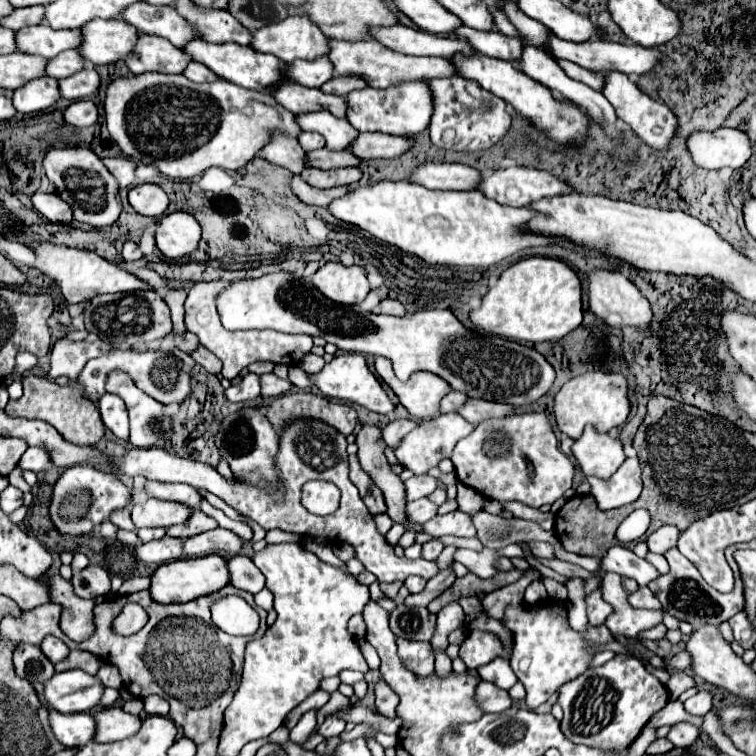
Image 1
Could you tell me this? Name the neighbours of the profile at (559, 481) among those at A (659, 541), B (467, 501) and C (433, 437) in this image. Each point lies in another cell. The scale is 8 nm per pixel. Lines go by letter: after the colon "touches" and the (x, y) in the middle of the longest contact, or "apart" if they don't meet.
A: apart
B: touches (472, 488)
C: touches (461, 439)

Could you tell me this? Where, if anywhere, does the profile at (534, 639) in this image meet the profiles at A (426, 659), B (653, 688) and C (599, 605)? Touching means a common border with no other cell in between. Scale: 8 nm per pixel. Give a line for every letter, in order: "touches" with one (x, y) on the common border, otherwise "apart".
A: apart
B: touches (572, 679)
C: touches (596, 625)

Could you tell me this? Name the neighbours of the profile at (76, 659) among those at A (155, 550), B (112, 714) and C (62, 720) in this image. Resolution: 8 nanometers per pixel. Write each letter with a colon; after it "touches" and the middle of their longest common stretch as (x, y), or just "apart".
A: apart
B: apart
C: apart

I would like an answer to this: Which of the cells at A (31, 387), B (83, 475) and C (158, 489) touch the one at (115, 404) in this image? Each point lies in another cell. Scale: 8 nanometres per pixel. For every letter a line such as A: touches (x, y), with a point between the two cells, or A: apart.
A: touches (101, 418)
B: apart
C: apart

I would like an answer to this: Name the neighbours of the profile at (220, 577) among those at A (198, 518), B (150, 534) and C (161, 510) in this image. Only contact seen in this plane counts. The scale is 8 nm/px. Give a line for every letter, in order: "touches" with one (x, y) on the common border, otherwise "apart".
A: apart
B: apart
C: apart

